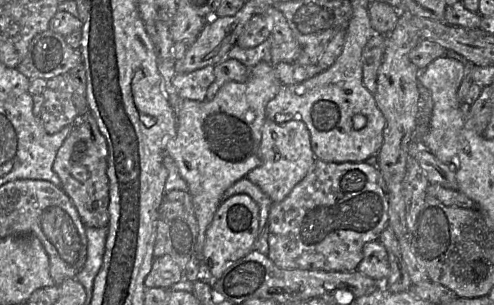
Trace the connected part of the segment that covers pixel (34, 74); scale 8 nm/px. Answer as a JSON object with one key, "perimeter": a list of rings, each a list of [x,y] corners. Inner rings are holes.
{"perimeter":[[[48,28],[31,40],[25,58],[16,68],[30,80],[49,80],[81,63],[79,48],[72,48],[64,36]]]}

